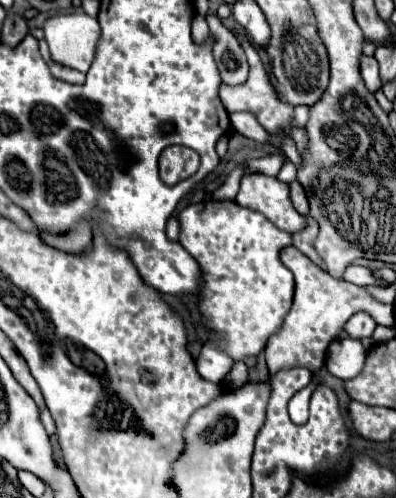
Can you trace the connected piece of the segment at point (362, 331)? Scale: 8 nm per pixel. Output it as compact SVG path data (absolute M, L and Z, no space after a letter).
M359 313L359 315L353 315L353 319L349 319L343 327L343 331L349 335L349 337L355 337L355 339L361 339L361 337L371 337L373 331L375 331L377 323L371 315L365 315L365 313Z

